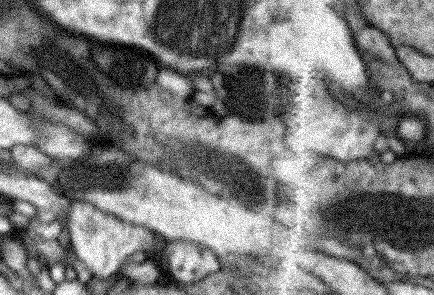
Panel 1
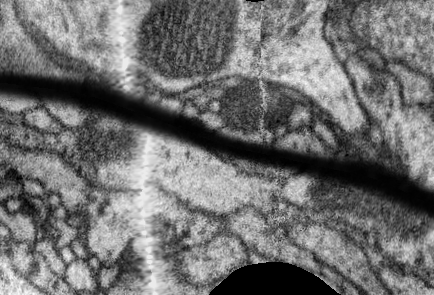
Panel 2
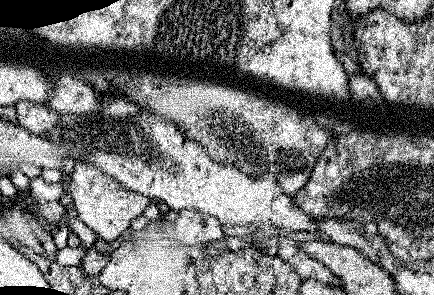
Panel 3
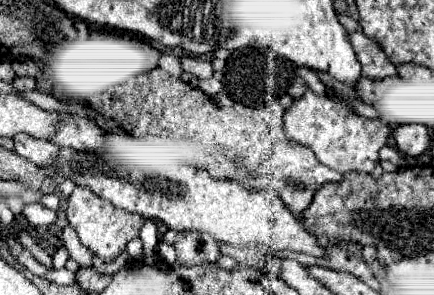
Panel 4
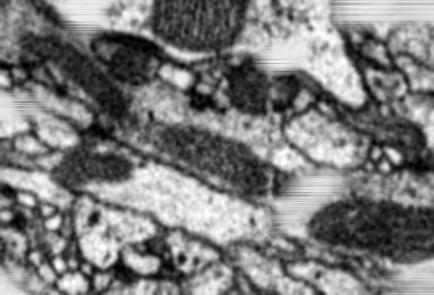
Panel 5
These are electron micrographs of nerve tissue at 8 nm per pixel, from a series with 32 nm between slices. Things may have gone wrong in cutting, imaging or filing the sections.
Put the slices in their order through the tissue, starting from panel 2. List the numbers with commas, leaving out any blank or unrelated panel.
2, 5, 1, 3, 4

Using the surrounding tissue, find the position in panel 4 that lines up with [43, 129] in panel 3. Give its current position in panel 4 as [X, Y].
[41, 159]

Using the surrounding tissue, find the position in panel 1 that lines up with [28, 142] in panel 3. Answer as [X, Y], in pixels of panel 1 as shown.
[24, 181]

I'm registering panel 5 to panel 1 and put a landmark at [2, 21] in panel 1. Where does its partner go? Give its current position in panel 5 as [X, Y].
[4, 11]

